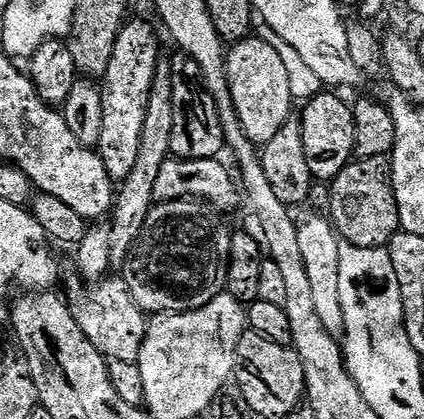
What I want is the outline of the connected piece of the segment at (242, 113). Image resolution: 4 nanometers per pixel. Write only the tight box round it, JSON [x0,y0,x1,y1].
[227,36,292,144]

